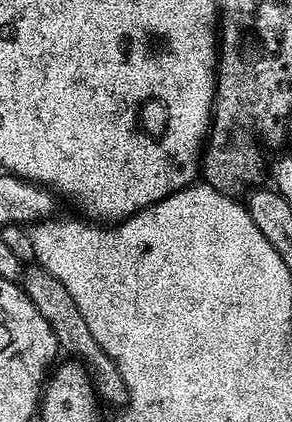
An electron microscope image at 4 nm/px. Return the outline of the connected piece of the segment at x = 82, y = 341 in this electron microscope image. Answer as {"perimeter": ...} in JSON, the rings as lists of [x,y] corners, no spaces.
{"perimeter":[[[39,266],[29,267],[25,271],[22,277],[22,287],[24,293],[34,302],[34,306],[38,306],[38,314],[42,314],[42,318],[46,318],[50,330],[54,330],[57,345],[63,351],[65,348],[72,355],[69,357],[75,358],[87,367],[97,397],[105,405],[107,405],[106,403],[127,405],[126,382],[122,382],[122,374],[118,374],[118,366],[114,366],[114,358],[110,358],[110,354],[106,354],[106,350],[102,350],[102,346],[98,346],[98,341],[94,338],[90,326],[86,326],[85,320],[82,319],[82,310],[78,310],[74,298],[70,298],[70,290],[66,290],[66,286],[62,286],[62,282],[58,282],[58,278],[54,278],[54,274],[50,274],[45,268]]]}

